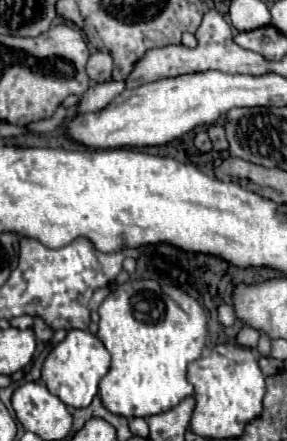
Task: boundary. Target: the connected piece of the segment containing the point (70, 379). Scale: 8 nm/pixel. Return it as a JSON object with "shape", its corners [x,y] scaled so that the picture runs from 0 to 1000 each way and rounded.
{"shape":[[[237,748],[230,766],[181,789],[167,812],[146,825],[146,862],[160,880],[195,893],[230,921],[293,925],[321,912],[341,889],[355,853],[383,834],[383,803],[369,785],[307,748]]]}

